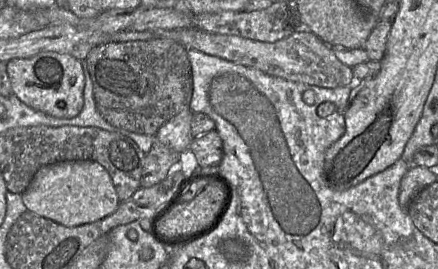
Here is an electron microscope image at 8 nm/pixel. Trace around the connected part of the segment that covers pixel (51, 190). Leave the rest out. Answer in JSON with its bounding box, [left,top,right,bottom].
[21,160,120,227]

